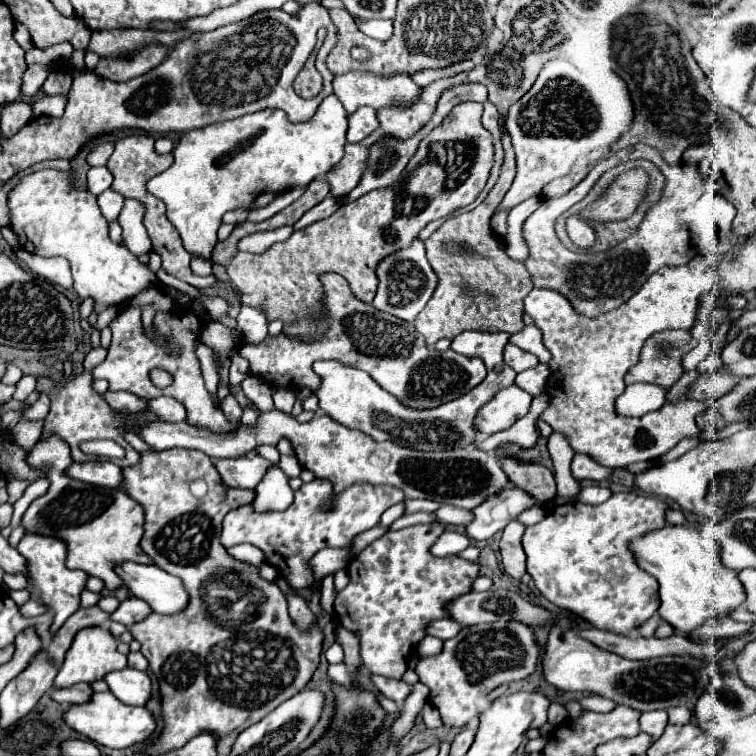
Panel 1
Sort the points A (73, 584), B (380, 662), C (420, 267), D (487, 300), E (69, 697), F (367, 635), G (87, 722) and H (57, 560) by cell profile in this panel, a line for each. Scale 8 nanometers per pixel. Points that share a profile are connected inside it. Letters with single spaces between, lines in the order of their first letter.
A H
B F
C
D
E
G

